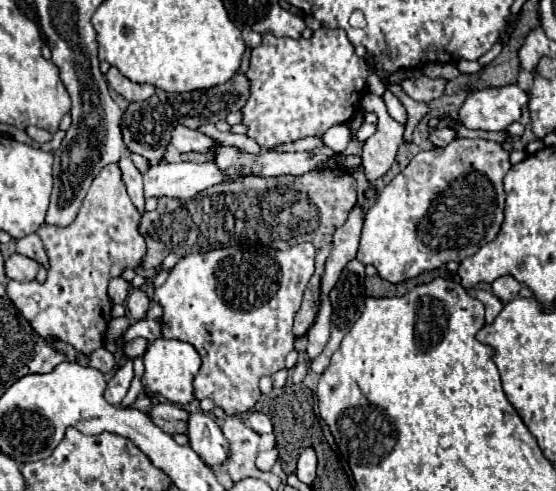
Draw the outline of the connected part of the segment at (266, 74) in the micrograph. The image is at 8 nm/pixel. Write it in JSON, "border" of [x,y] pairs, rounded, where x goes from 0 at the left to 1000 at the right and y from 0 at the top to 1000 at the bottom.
{"border":[[[574,57],[556,81],[495,77],[491,69],[477,69],[473,90],[451,106],[451,134],[444,147],[451,167],[451,196],[437,220],[437,253],[448,261],[444,277],[462,285],[469,301],[487,301],[552,277],[581,277],[595,257],[631,244],[646,216],[646,196],[656,187],[660,151],[656,122],[638,110],[635,90],[613,57]]]}

